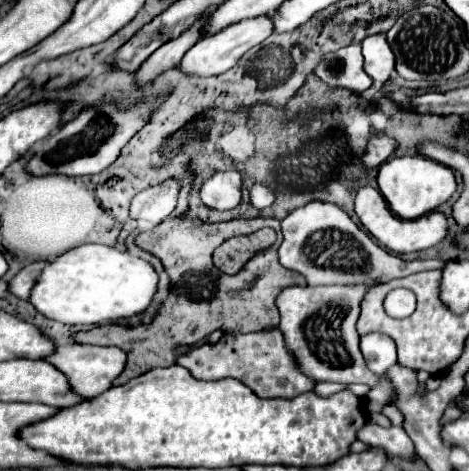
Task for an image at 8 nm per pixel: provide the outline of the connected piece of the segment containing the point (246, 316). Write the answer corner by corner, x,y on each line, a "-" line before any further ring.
181,215
177,219
167,219
163,223
159,223
157,227
143,231
137,235
137,245
145,251
151,251
153,255
157,255
169,277
171,277
171,291
167,301
161,305
159,315
149,323
149,325
139,325
139,327
119,327
119,325
101,325
95,327
91,331
85,333
77,333
75,339
79,343
93,343
93,345
115,345
121,347
127,353
127,367
125,371
117,377
117,385
125,385
129,379
139,377
143,373
147,373
149,369
155,367
169,367
173,365
173,347
177,345
195,345
199,341
203,341
207,335
211,335
215,329
223,329
225,333
251,333
251,331
261,331
267,327
275,327
279,325
279,311
275,307
275,297
279,295
279,291
287,285
305,285
305,277
297,275
291,269
285,269
279,263
279,239
275,241
275,245
271,245
265,251
259,251
255,257
251,257
245,267
237,273
237,275
227,275
221,273
215,265
213,265
213,251
227,239
235,237
235,235
243,235
243,233
255,233
263,227
273,227
275,229
275,219
271,217
255,217
255,219
231,219
231,221
223,221
223,223
203,223
197,217
189,217
189,215

